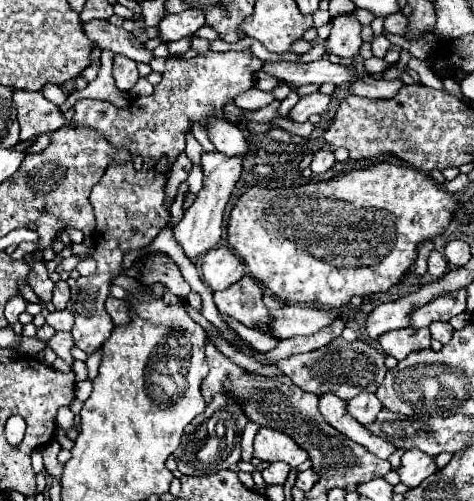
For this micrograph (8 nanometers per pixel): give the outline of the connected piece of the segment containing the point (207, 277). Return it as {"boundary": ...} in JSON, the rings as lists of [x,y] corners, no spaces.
{"boundary":[[[219,246],[203,256],[203,280],[215,290],[225,290],[245,276],[245,264],[229,248]]]}

